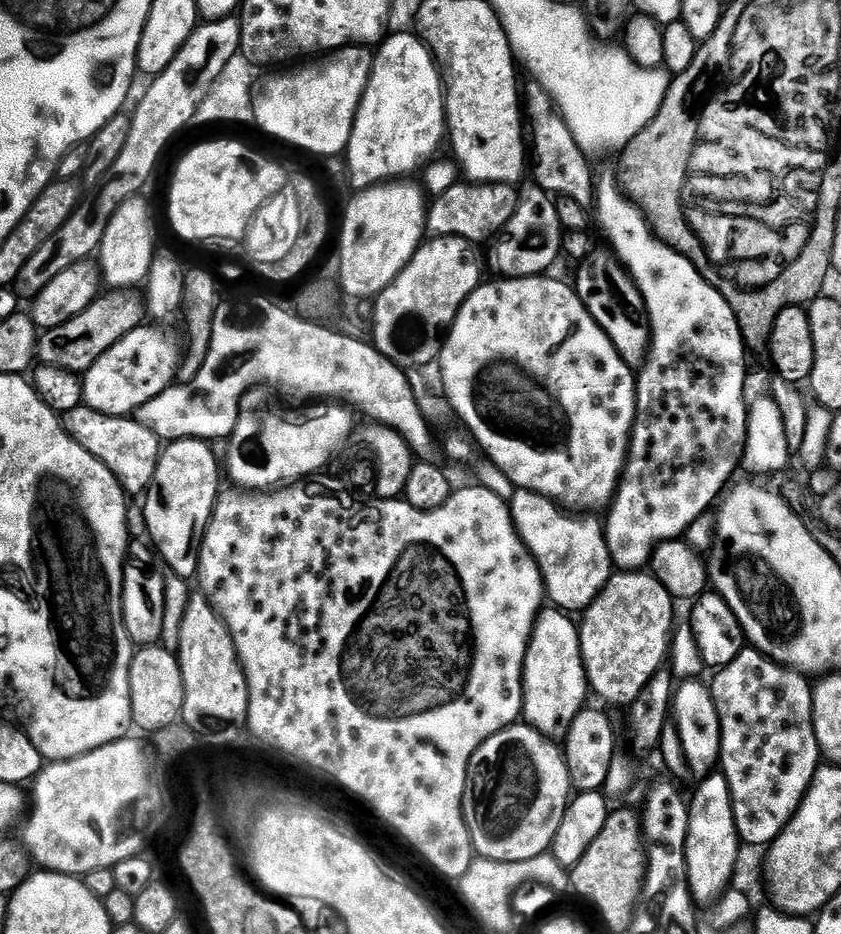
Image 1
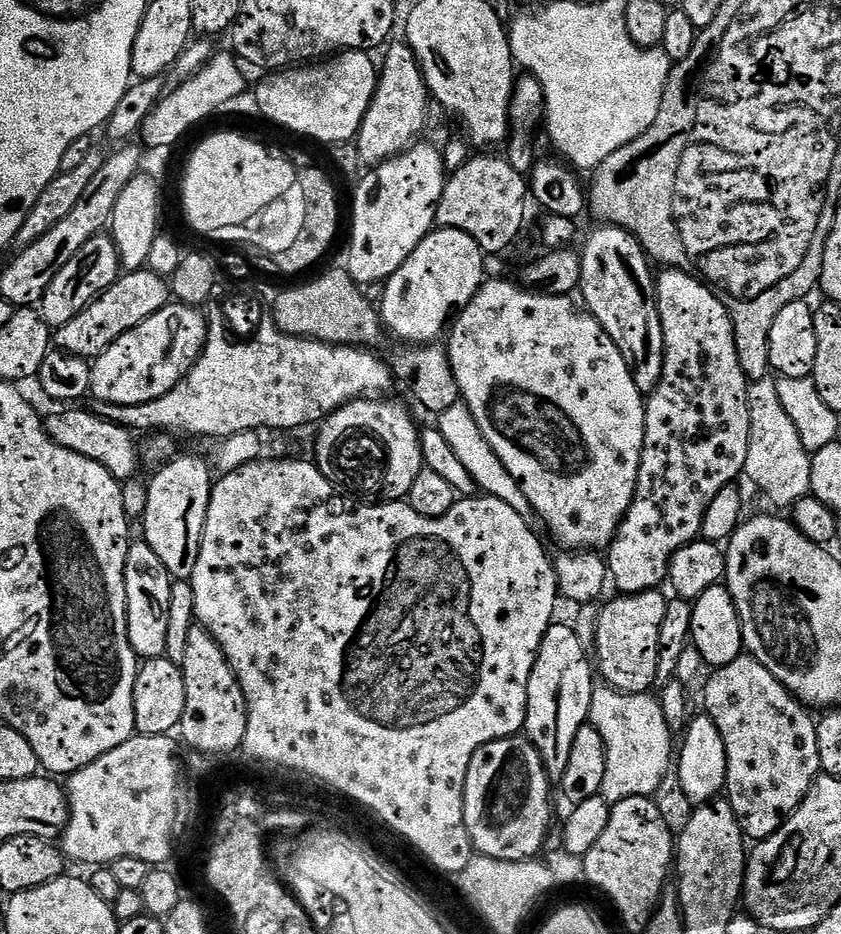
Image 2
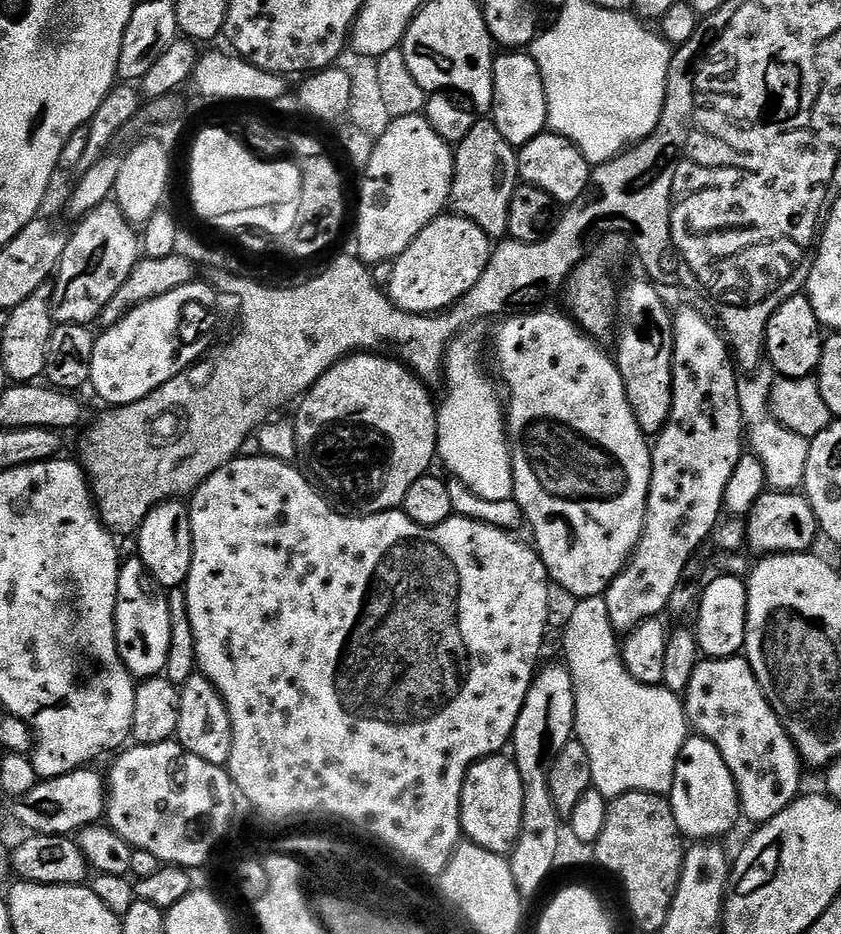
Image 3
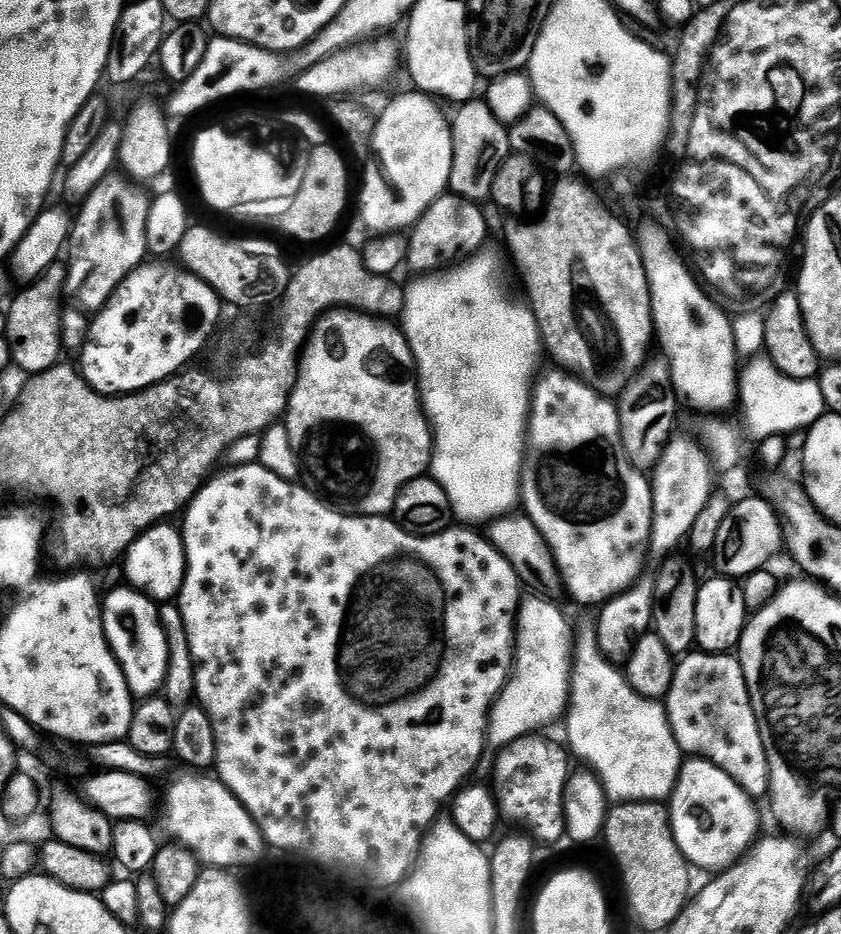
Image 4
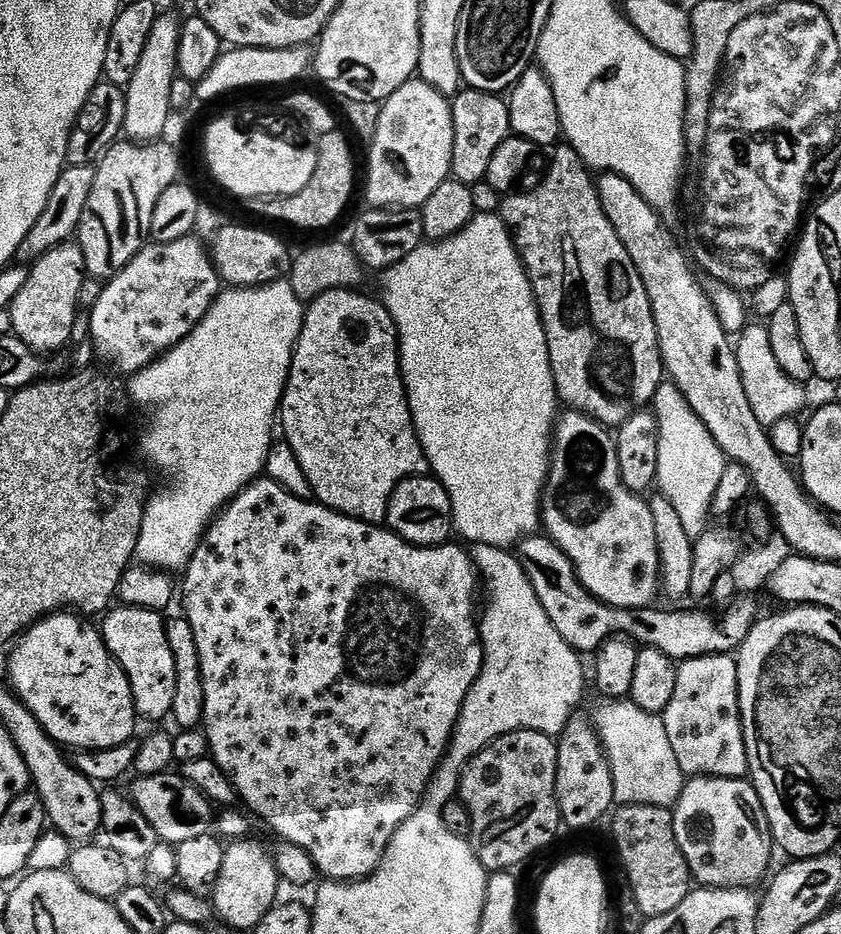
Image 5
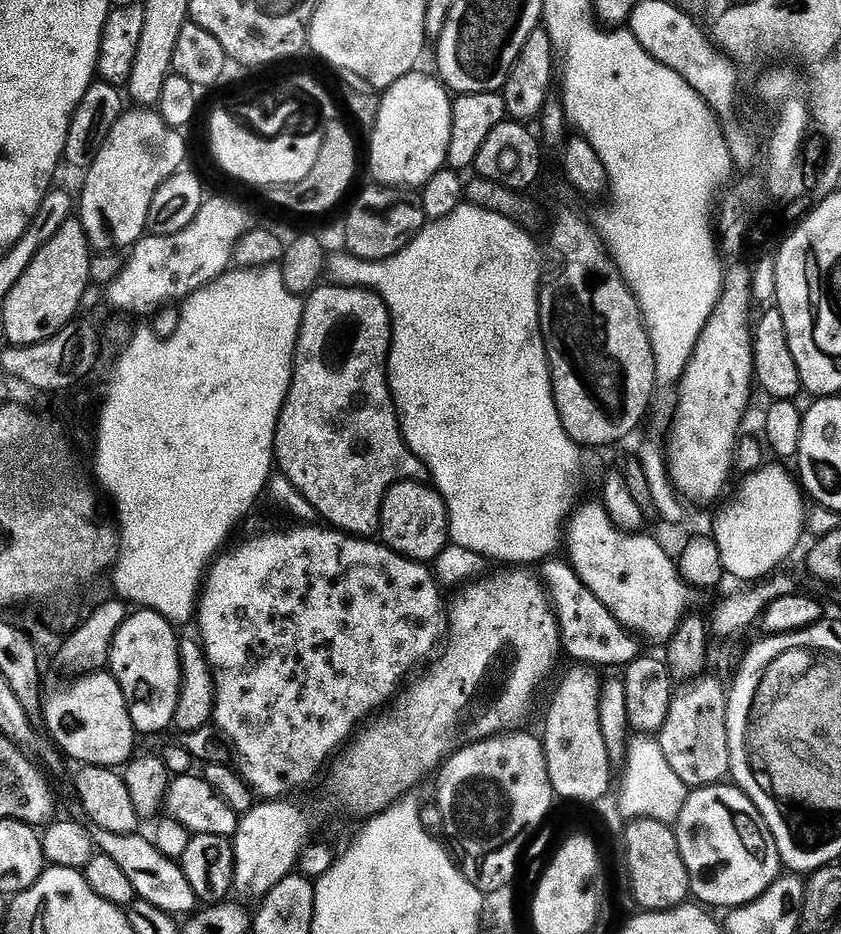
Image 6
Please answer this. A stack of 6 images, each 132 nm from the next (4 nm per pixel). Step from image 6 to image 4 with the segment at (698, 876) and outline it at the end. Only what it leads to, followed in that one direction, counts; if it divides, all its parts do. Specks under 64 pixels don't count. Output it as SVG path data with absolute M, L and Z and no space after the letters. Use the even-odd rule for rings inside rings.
M688 758L681 763L676 789L672 791L670 797L672 833L682 854L693 869L705 868L706 871L712 872L708 874L719 873L723 869L732 867L756 843L761 835L760 812L752 799L753 797L745 792L741 784L730 778L730 774L726 774L709 760Z

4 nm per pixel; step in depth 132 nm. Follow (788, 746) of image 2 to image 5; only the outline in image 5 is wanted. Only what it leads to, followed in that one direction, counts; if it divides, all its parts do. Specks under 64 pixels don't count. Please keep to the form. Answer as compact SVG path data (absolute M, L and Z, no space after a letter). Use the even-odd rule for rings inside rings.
M728 654L715 656L695 656L693 660L679 661L676 670L676 685L674 686L674 698L670 698L670 706L662 714L666 726L666 738L670 738L670 747L674 749L674 758L678 758L678 766L684 771L685 777L693 776L717 776L727 780L739 780L748 776L748 755L746 754L746 742L742 730L742 718L740 717L740 695L738 694L738 670L735 659Z

